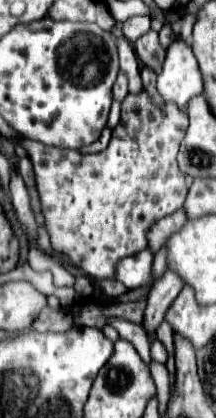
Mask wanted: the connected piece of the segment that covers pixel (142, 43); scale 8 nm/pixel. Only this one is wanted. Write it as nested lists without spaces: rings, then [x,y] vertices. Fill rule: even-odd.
[[[149,31],[141,39],[137,39],[135,53],[137,53],[137,59],[143,63],[143,67],[149,67],[159,75],[159,69],[165,61],[165,49],[161,47],[155,31]]]

